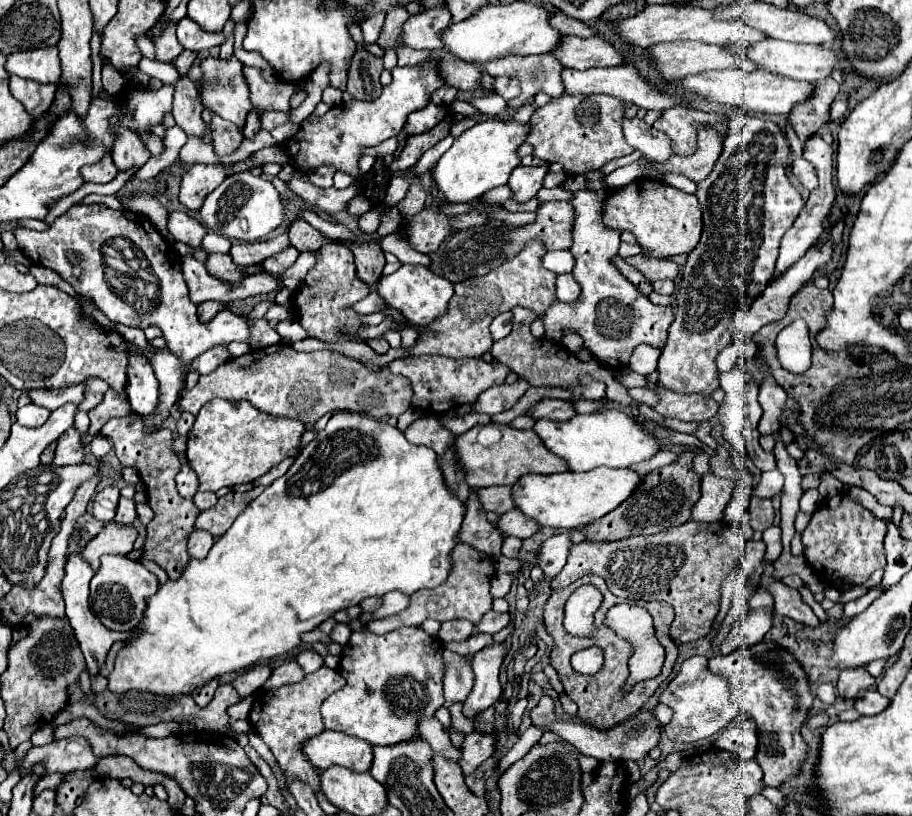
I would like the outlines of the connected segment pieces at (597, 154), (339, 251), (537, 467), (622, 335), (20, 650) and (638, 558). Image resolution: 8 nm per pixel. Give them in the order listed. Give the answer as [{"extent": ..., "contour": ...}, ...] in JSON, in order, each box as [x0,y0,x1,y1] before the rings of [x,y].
[{"extent":[525,93,635,174],"contour":[[[564,93],[533,112],[529,120],[531,130],[525,142],[533,146],[533,154],[543,162],[559,162],[563,168],[573,170],[575,174],[585,174],[589,170],[599,170],[603,164],[615,158],[635,152],[635,148],[631,148],[623,136],[623,116],[625,102],[615,96]]]},{"extent":[295,242,371,342],"contour":[[[341,242],[323,244],[319,250],[319,262],[315,270],[307,274],[305,282],[299,286],[295,294],[295,318],[307,330],[309,336],[325,340],[325,342],[347,342],[355,340],[355,332],[365,328],[363,316],[353,310],[353,304],[363,300],[371,292],[371,286],[359,280],[355,270],[355,256],[351,248]]]},{"extent":[453,424,567,488],"contour":[[[495,424],[501,430],[501,440],[483,446],[477,442],[477,434],[483,426],[475,426],[467,430],[465,434],[457,436],[457,442],[453,446],[453,454],[457,458],[457,464],[461,470],[465,470],[465,482],[471,488],[485,488],[485,486],[497,486],[497,484],[515,484],[523,474],[535,472],[535,474],[553,474],[553,472],[565,472],[567,466],[561,458],[555,458],[547,448],[539,442],[537,434],[533,430],[515,430],[511,426]]]},{"extent":[543,190,675,370],"contour":[[[579,190],[569,200],[575,212],[571,246],[571,254],[575,258],[573,278],[581,286],[581,298],[575,304],[555,302],[549,312],[545,312],[543,324],[545,338],[554,342],[561,342],[561,336],[567,330],[581,334],[589,352],[599,362],[617,370],[617,366],[625,368],[629,364],[631,352],[639,344],[663,348],[675,314],[671,306],[657,306],[647,296],[643,296],[611,262],[619,250],[621,240],[615,230],[603,230],[603,222],[599,222],[599,202],[603,202],[605,196],[605,190]]]},{"extent":[1,618,85,748],"contour":[[[39,618],[31,626],[29,636],[9,648],[9,668],[1,674],[1,698],[7,708],[3,730],[9,736],[11,748],[29,740],[37,728],[49,724],[63,710],[67,686],[79,678],[83,668],[85,660],[67,618]]]},{"extent":[551,522,743,644],"contour":[[[695,522],[667,528],[651,536],[631,536],[617,542],[581,542],[571,548],[565,568],[553,578],[551,590],[559,590],[585,574],[597,574],[615,596],[639,600],[663,600],[675,608],[669,636],[677,644],[693,642],[711,632],[719,612],[723,580],[743,558],[743,534],[725,522]]]}]

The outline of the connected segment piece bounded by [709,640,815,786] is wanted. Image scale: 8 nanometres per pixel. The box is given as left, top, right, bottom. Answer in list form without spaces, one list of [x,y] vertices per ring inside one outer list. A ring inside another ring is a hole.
[[[761,640],[759,644],[739,648],[729,656],[709,658],[709,670],[729,682],[737,690],[739,706],[751,714],[757,726],[757,754],[755,760],[763,770],[763,782],[767,786],[779,786],[793,776],[805,758],[805,742],[799,734],[803,722],[809,720],[815,696],[809,688],[809,678],[797,658],[773,640]]]

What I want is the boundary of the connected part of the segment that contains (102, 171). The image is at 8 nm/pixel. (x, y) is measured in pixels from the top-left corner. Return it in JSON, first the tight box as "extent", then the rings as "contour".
{"extent":[81,154,117,184],"contour":[[[105,154],[101,162],[93,164],[93,166],[85,166],[85,170],[81,172],[85,182],[95,182],[95,184],[107,184],[117,176],[115,164],[111,162],[111,156]]]}

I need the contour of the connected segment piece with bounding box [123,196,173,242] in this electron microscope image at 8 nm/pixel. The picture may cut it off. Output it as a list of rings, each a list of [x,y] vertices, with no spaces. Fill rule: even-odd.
[[[135,196],[131,200],[123,200],[123,204],[131,210],[131,212],[137,212],[137,214],[143,214],[147,216],[157,228],[159,232],[173,242],[173,238],[167,234],[167,210],[151,196]]]

